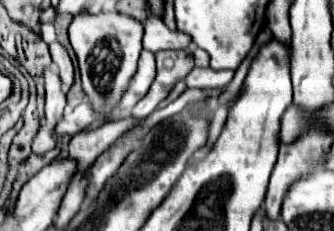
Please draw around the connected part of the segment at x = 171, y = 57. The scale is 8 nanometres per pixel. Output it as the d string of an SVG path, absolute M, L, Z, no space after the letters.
M170 49L156 53L156 79L142 101L134 107L134 117L148 117L160 101L168 97L172 87L182 81L194 67L194 57L184 49Z

